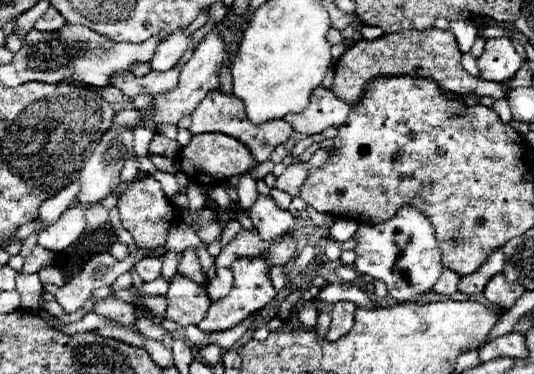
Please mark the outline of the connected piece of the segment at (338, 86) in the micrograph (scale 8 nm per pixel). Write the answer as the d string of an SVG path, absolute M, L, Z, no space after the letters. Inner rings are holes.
M428 28L428 30L420 30L420 32L408 30L408 32L398 32L398 34L384 34L376 40L360 40L360 42L354 42L352 46L348 46L346 52L340 56L340 60L336 62L332 92L350 104L356 104L374 78L422 76L422 78L434 80L444 92L452 92L458 96L474 92L478 96L492 96L494 100L506 98L506 94L510 90L506 84L484 82L480 78L470 76L462 68L460 56L462 56L462 52L450 30L436 30L436 28Z

